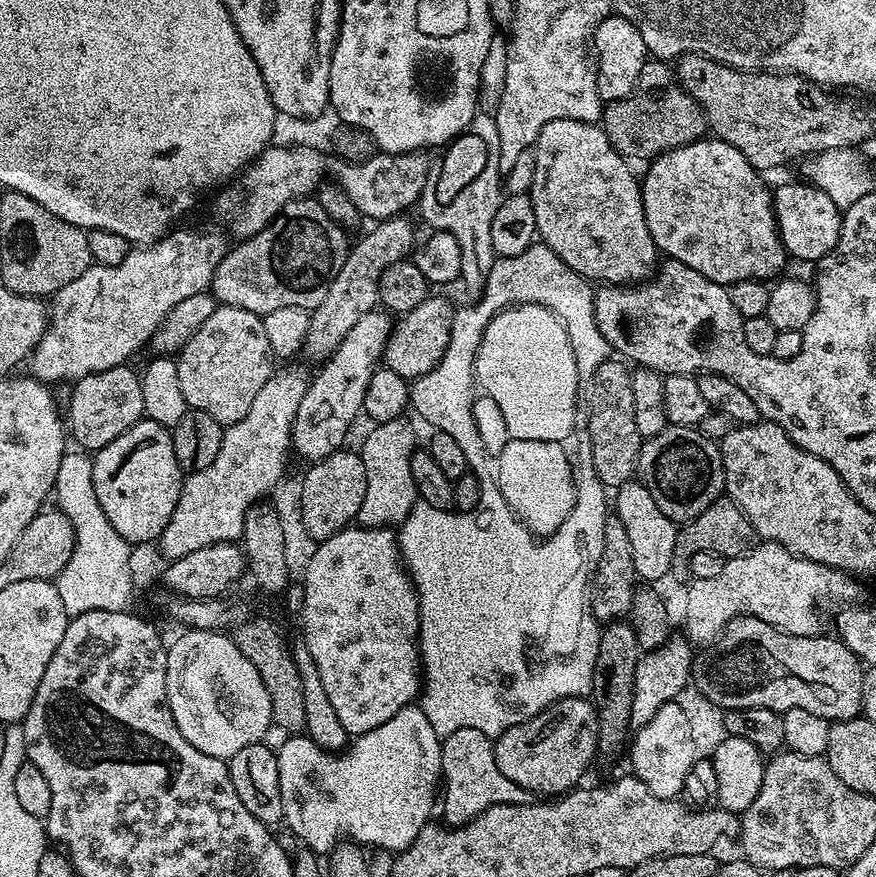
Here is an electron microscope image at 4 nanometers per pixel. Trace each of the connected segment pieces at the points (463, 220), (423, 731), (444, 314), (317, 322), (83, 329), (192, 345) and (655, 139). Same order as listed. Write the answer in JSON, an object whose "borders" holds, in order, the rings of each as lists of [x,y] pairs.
{"borders":[[[[492,138],[488,140],[488,160],[482,172],[473,182],[467,184],[464,189],[456,195],[450,204],[439,203],[436,195],[436,184],[438,184],[439,172],[433,168],[428,172],[426,186],[418,201],[418,209],[423,218],[431,225],[433,231],[450,233],[456,238],[461,248],[461,272],[460,284],[470,296],[477,296],[484,291],[486,280],[493,269],[493,262],[496,259],[493,250],[493,238],[490,233],[494,215],[504,197],[503,172],[501,172],[500,147],[498,142]]],[[[409,706],[398,710],[390,722],[382,722],[369,732],[355,737],[354,742],[339,752],[328,752],[306,734],[289,735],[276,752],[278,790],[282,790],[283,823],[301,840],[309,852],[327,854],[345,838],[361,846],[385,848],[399,854],[418,838],[425,824],[433,819],[432,807],[438,804],[441,737],[434,734],[424,709]]],[[[429,294],[423,302],[414,306],[414,310],[403,313],[393,323],[388,345],[384,348],[383,363],[394,370],[394,374],[402,374],[402,378],[409,382],[417,380],[422,374],[430,374],[430,370],[442,362],[446,346],[450,346],[450,326],[455,313],[454,304],[446,297]]],[[[401,214],[379,221],[357,244],[355,241],[351,245],[346,262],[342,262],[342,270],[338,270],[330,290],[326,290],[326,298],[322,298],[318,307],[311,309],[303,355],[308,355],[315,362],[327,360],[340,345],[342,338],[350,334],[350,326],[354,326],[362,314],[373,311],[380,304],[380,279],[386,266],[405,259],[413,251],[416,232],[408,218]]],[[[169,231],[154,244],[133,247],[118,266],[93,264],[54,293],[48,328],[30,357],[35,379],[55,386],[127,365],[128,359],[151,341],[178,302],[186,302],[190,294],[209,291],[214,270],[230,247],[225,233],[176,231]]],[[[218,306],[214,314],[198,326],[198,334],[186,342],[175,362],[178,386],[189,409],[210,414],[210,418],[221,426],[242,422],[242,418],[246,418],[258,390],[266,386],[274,371],[274,357],[263,319],[250,310],[234,306]]],[[[655,58],[645,59],[636,89],[630,95],[605,103],[602,127],[610,138],[610,146],[632,162],[651,161],[671,148],[681,148],[683,144],[705,139],[709,131],[702,106],[682,90],[675,71],[665,61]]]]}

